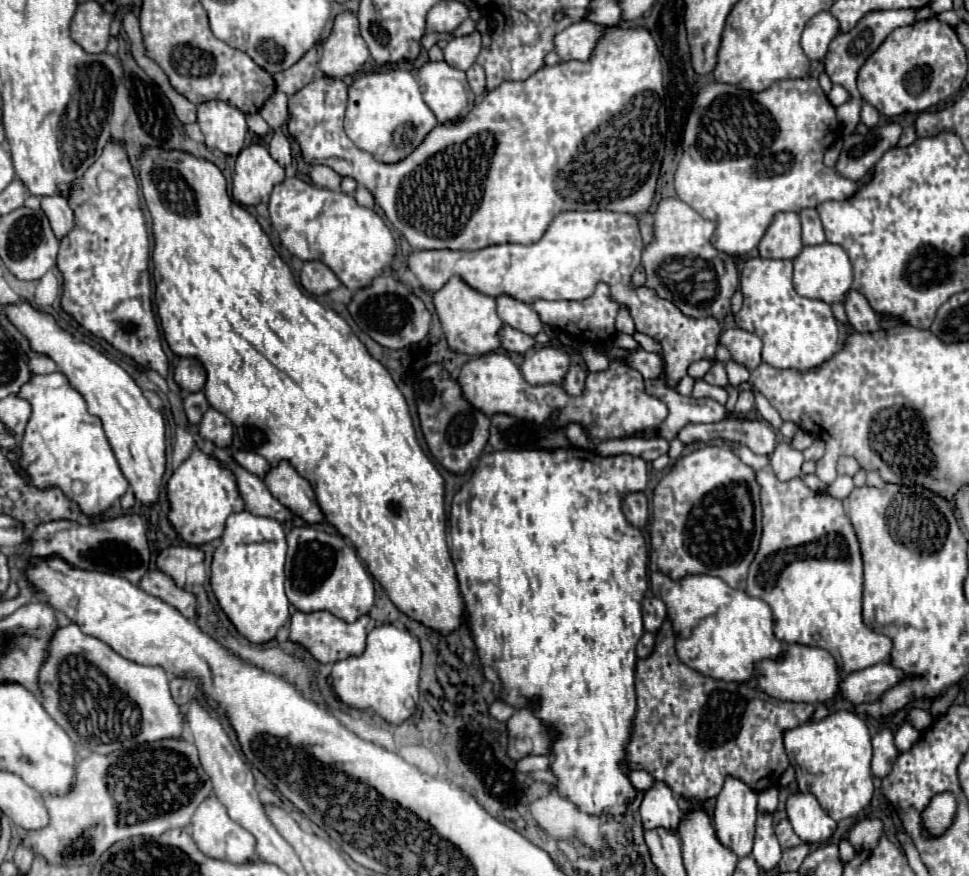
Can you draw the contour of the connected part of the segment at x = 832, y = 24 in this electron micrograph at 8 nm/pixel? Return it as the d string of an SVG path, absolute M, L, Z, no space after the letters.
M828 11L814 15L806 23L802 39L800 39L800 45L802 45L802 51L806 53L806 57L812 61L814 59L822 61L828 53L830 41L838 35L838 31L840 31L840 25Z

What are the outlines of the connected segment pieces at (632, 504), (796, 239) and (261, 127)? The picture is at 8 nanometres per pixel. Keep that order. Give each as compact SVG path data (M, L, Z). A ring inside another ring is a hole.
M642 491L624 495L624 499L622 499L622 511L624 511L626 519L634 527L644 527L644 523L648 519L648 501L646 501L646 495Z
M798 213L774 215L770 227L758 243L760 257L770 259L794 259L802 251L800 219Z
M254 113L254 115L246 115L246 123L248 123L248 129L254 131L254 133L258 133L258 135L266 135L266 133L270 131L268 123L266 123L258 113Z

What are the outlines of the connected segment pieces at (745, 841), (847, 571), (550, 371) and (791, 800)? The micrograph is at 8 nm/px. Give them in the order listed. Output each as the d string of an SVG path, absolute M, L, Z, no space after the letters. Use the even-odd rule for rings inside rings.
M728 777L724 781L724 787L722 787L720 795L716 797L714 829L718 831L718 841L724 847L730 847L730 851L734 851L738 857L746 857L752 851L754 825L756 825L756 805L758 805L758 793L734 777Z
M756 471L756 479L762 487L762 539L748 569L746 593L770 605L774 623L778 619L778 625L782 625L782 643L810 645L810 635L818 633L814 645L834 655L836 663L842 667L842 675L886 661L892 651L892 641L862 623L862 557L842 501L828 493L812 491L802 479L780 481L772 471Z
M542 347L528 355L522 365L522 375L530 385L562 385L566 371L570 367L570 357L562 349Z
M794 793L786 801L788 819L804 843L822 843L832 839L838 823L820 807L812 793Z

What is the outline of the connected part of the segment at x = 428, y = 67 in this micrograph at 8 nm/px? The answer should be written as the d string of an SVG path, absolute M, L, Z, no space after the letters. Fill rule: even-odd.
M444 61L424 63L418 71L418 83L426 105L434 111L440 123L456 121L468 105L466 73L450 67Z

